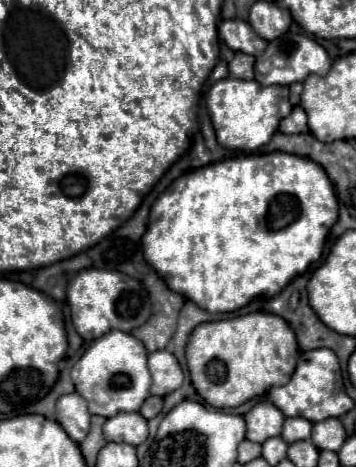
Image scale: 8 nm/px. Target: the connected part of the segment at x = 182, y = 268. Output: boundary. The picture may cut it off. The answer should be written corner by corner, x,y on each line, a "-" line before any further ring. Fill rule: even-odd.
281,151
265,153
265,155
239,155
239,157
223,159
223,161
217,161
217,163
211,163
211,165
205,165
201,169
185,173
179,179
175,179
165,193
159,195
159,199
153,203
151,213
149,213
147,233
141,239
143,257
151,267
155,265
157,275
167,283
167,287
171,291
183,295
185,299
193,301
195,305
199,305
201,309
205,309
209,313
231,313
231,311
237,311
237,309
245,307
247,303
251,303
257,297
267,297
267,299
275,297
277,293
281,293
281,289
293,277
305,273
307,267
321,257
321,251
323,251
335,221
337,221
337,197
335,197
335,191
333,191
333,185
331,185
329,177
321,169
321,165
317,165
315,161
311,161
307,157
281,153

